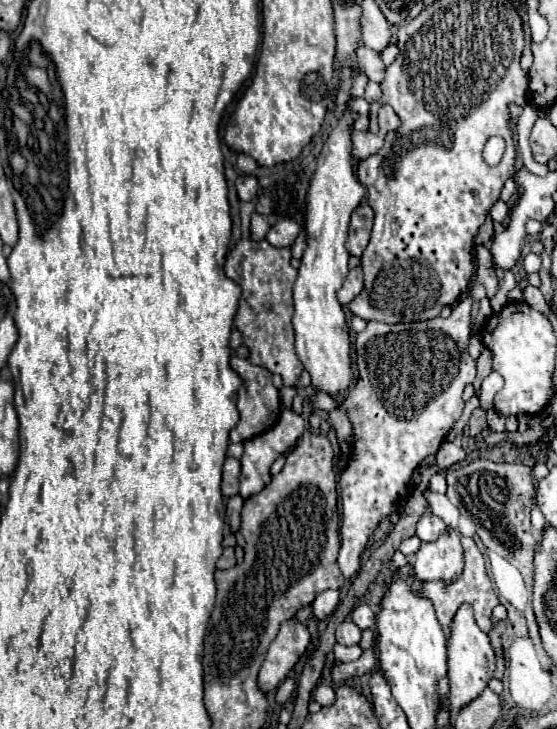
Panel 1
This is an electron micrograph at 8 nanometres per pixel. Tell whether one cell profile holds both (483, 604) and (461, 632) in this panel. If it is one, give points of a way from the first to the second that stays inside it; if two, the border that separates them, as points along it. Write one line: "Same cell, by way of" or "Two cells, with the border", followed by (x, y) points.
Two cells, with the border (447, 640), (450, 640), (451, 637), (451, 624), (454, 615), (456, 615), (458, 609), (463, 604), (470, 604), (473, 607), (478, 627), (488, 634)

